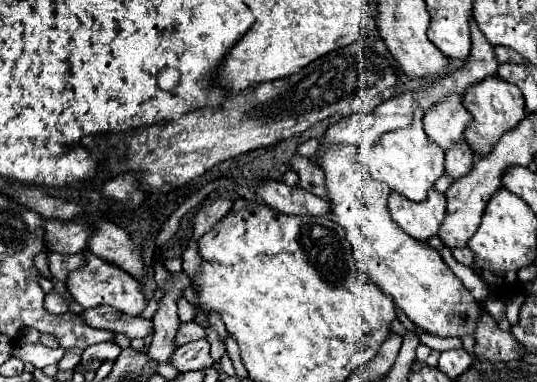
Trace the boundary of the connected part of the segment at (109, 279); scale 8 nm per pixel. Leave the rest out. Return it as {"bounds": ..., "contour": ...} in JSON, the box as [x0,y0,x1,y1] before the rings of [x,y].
{"bounds":[67,250,147,316],"contour":[[[85,250],[83,254],[85,254],[85,264],[79,270],[69,272],[69,276],[67,276],[67,290],[73,296],[73,300],[77,300],[77,304],[81,304],[83,308],[93,308],[93,306],[105,304],[105,306],[111,306],[123,314],[139,316],[147,304],[147,298],[141,292],[139,282],[123,268],[101,260],[99,256],[91,254],[89,250]]]}

